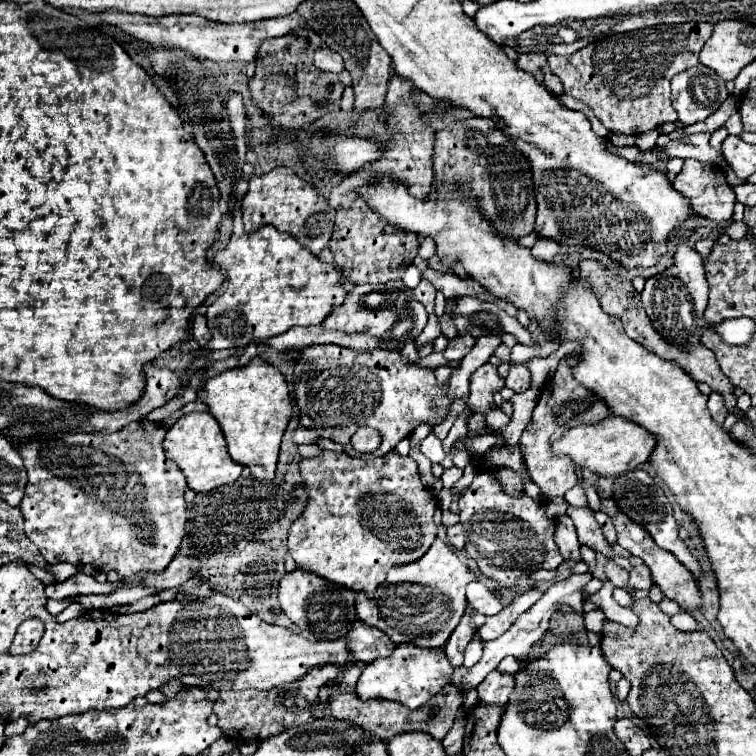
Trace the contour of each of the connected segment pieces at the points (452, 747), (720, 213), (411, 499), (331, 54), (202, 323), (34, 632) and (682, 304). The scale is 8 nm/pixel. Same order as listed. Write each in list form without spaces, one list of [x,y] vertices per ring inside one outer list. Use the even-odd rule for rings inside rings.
[[[460,709],[457,712],[456,720],[450,732],[445,736],[442,745],[448,755],[456,754],[463,749],[463,739],[465,735],[465,712]]]
[[[686,160],[682,172],[674,178],[674,190],[688,196],[696,214],[704,218],[728,222],[734,214],[734,190],[728,186],[726,174],[716,164]]]
[[[324,450],[318,458],[302,460],[300,472],[310,500],[288,534],[288,550],[298,568],[372,598],[390,568],[420,560],[436,540],[432,516],[438,500],[422,486],[410,456],[388,452],[380,460],[362,462]]]
[[[320,48],[314,56],[314,64],[320,68],[320,70],[330,70],[334,74],[340,74],[344,70],[344,64],[340,60],[340,54],[336,54],[334,50],[330,48]]]
[[[196,316],[194,318],[194,324],[192,324],[192,334],[194,334],[194,340],[200,344],[200,346],[206,346],[206,342],[212,338],[208,326],[206,326],[206,318],[204,316]]]
[[[26,620],[26,626],[18,628],[9,653],[12,655],[25,655],[32,652],[38,646],[38,640],[42,638],[42,630],[44,630],[42,622]]]
[[[686,244],[678,246],[674,260],[676,264],[672,268],[662,272],[660,276],[646,280],[642,304],[648,318],[652,320],[652,326],[664,340],[676,346],[698,346],[700,336],[708,330],[708,324],[704,322],[704,310],[708,306],[708,282],[704,276],[704,260]]]

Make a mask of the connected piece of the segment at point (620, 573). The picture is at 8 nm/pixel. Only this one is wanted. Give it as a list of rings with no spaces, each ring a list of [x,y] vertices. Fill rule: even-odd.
[[[606,566],[606,578],[608,578],[615,587],[623,588],[631,595],[635,595],[635,591],[628,588],[628,572],[622,570],[620,566]]]

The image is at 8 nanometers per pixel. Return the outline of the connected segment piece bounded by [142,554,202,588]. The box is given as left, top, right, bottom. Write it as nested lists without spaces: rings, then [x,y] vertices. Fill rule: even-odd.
[[[178,554],[170,566],[162,574],[150,574],[142,576],[142,586],[156,586],[156,588],[176,588],[182,586],[186,580],[194,578],[198,570],[202,568],[202,562],[198,562],[190,554]]]

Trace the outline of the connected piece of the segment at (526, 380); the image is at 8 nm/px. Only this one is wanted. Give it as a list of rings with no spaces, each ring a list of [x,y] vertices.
[[[510,364],[510,374],[506,378],[506,386],[514,392],[524,392],[530,388],[530,370],[524,364]]]

